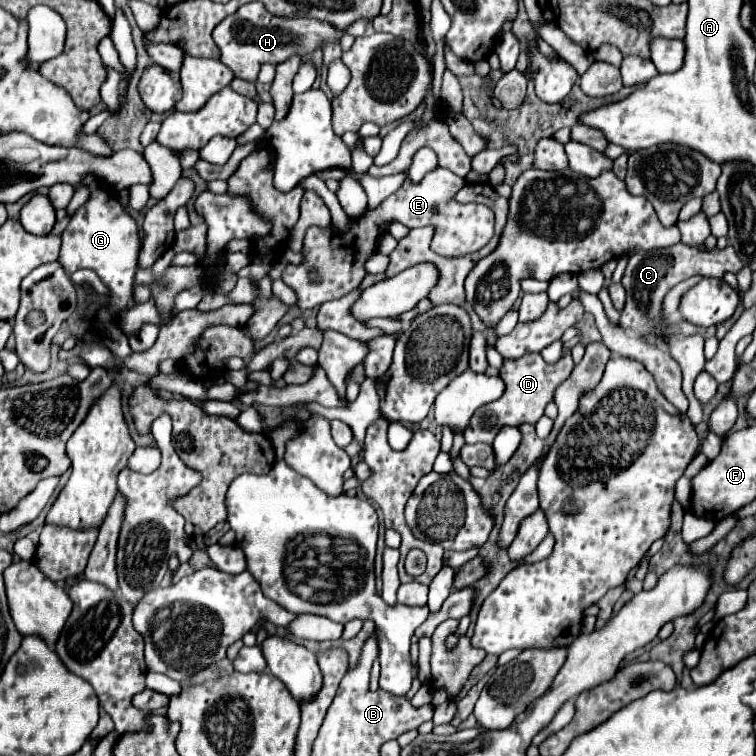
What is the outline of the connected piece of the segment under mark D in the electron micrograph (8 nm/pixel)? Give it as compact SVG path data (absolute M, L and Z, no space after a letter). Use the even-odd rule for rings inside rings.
M571 350L565 352L565 356L557 362L557 364L547 364L541 354L525 354L517 360L505 360L503 368L499 370L499 376L501 380L505 382L505 392L499 400L495 402L489 402L485 406L481 406L469 426L465 428L465 442L467 444L477 444L477 442L483 442L483 444L491 444L495 434L499 432L501 426L509 424L509 426L521 426L521 424L535 424L541 416L543 416L543 410L547 406L547 402L553 400L553 392L555 388L565 382L565 378L569 378L569 374L573 372L573 358L571 358Z

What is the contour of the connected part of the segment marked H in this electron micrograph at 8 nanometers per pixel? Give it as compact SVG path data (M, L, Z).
M251 2L251 4L241 6L234 14L218 24L215 28L215 44L221 50L221 62L225 66L229 66L235 72L235 76L239 76L243 80L257 80L257 74L263 64L277 66L279 62L289 60L293 54L305 58L307 54L321 48L325 42L337 40L347 34L351 34L355 38L363 36L367 26L369 26L369 20L357 20L357 22L353 22L353 26L349 26L345 30L337 30L329 22L311 20L311 18L285 20L285 18L277 18L277 16L269 14L261 2Z

